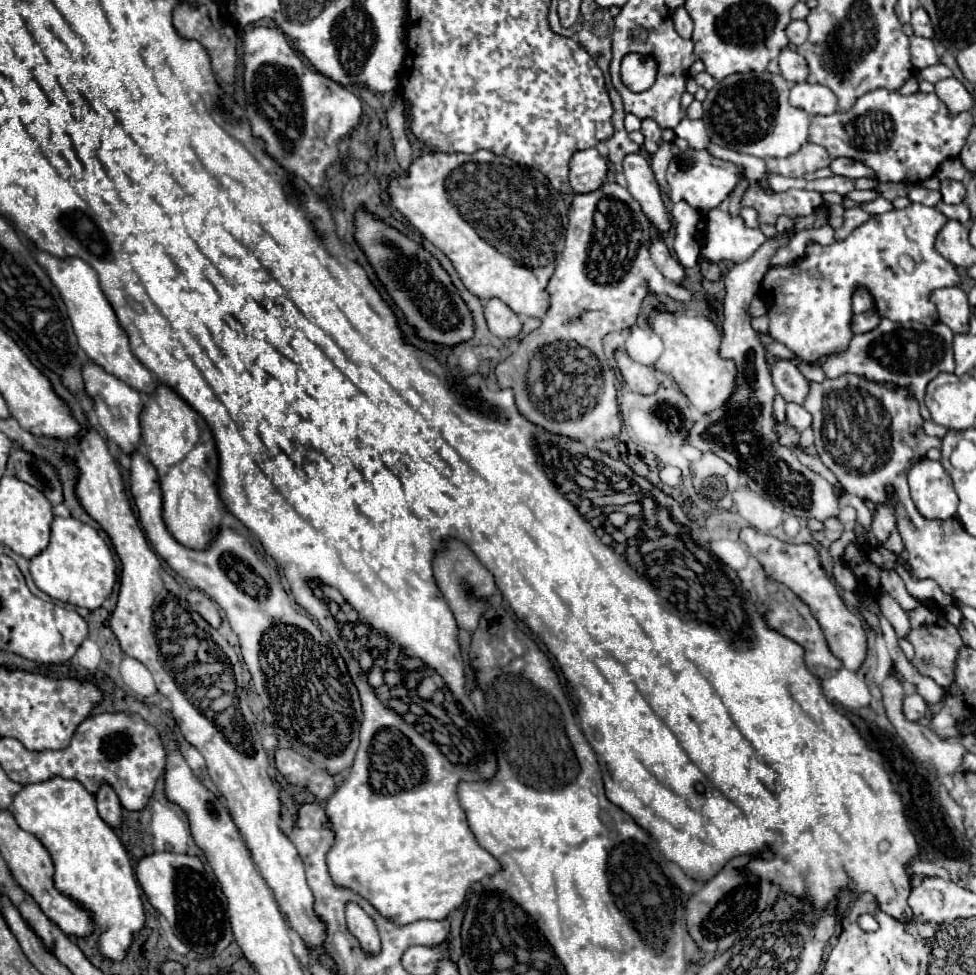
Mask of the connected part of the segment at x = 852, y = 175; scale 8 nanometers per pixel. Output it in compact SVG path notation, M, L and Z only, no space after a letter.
M833 159L831 165L829 165L831 173L833 175L843 175L843 177L849 177L849 179L859 179L859 177L875 177L875 173L865 167L863 163L857 163L853 159Z

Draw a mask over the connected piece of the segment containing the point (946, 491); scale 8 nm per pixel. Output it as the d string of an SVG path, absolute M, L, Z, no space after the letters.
M921 459L907 473L911 499L925 519L951 519L957 511L957 495L951 477L939 461Z

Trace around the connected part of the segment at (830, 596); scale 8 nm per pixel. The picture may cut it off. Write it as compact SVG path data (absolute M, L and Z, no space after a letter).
M751 527L741 531L741 541L747 545L749 553L753 557L757 557L757 561L763 565L763 569L769 577L787 585L811 609L813 617L819 621L819 625L825 633L831 653L843 661L843 667L849 671L857 671L867 653L867 637L863 631L863 621L845 607L831 577L823 571L819 553L815 551L815 547L813 545L789 545L773 535L759 533Z

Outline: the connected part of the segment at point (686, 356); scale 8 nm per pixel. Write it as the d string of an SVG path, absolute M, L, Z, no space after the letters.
M659 309L651 311L649 325L665 345L665 353L657 359L655 369L669 373L701 413L711 413L717 405L723 405L735 391L735 363L719 357L723 336L716 325L703 315L677 315Z

